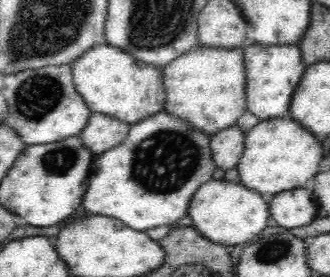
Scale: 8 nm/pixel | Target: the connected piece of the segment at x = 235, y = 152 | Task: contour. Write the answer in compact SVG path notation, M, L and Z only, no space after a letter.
M235 124L211 134L211 152L215 165L227 171L236 167L244 150L245 133Z

